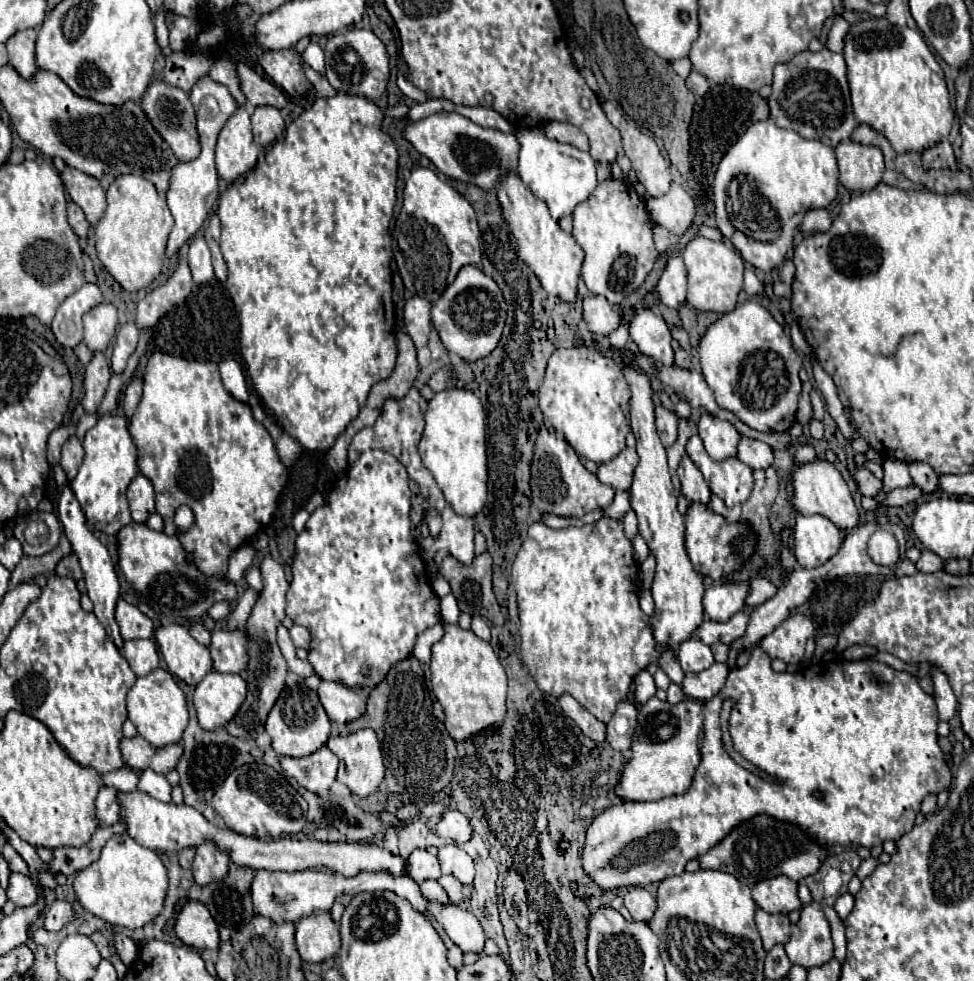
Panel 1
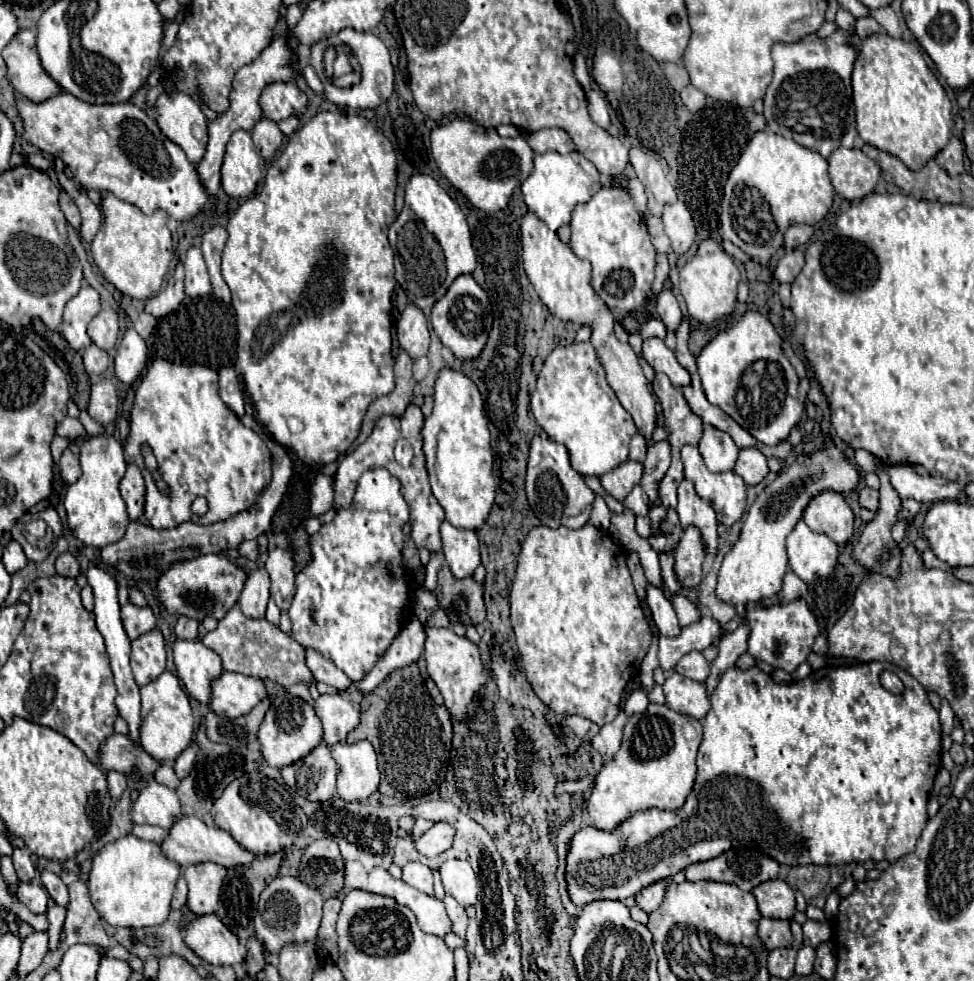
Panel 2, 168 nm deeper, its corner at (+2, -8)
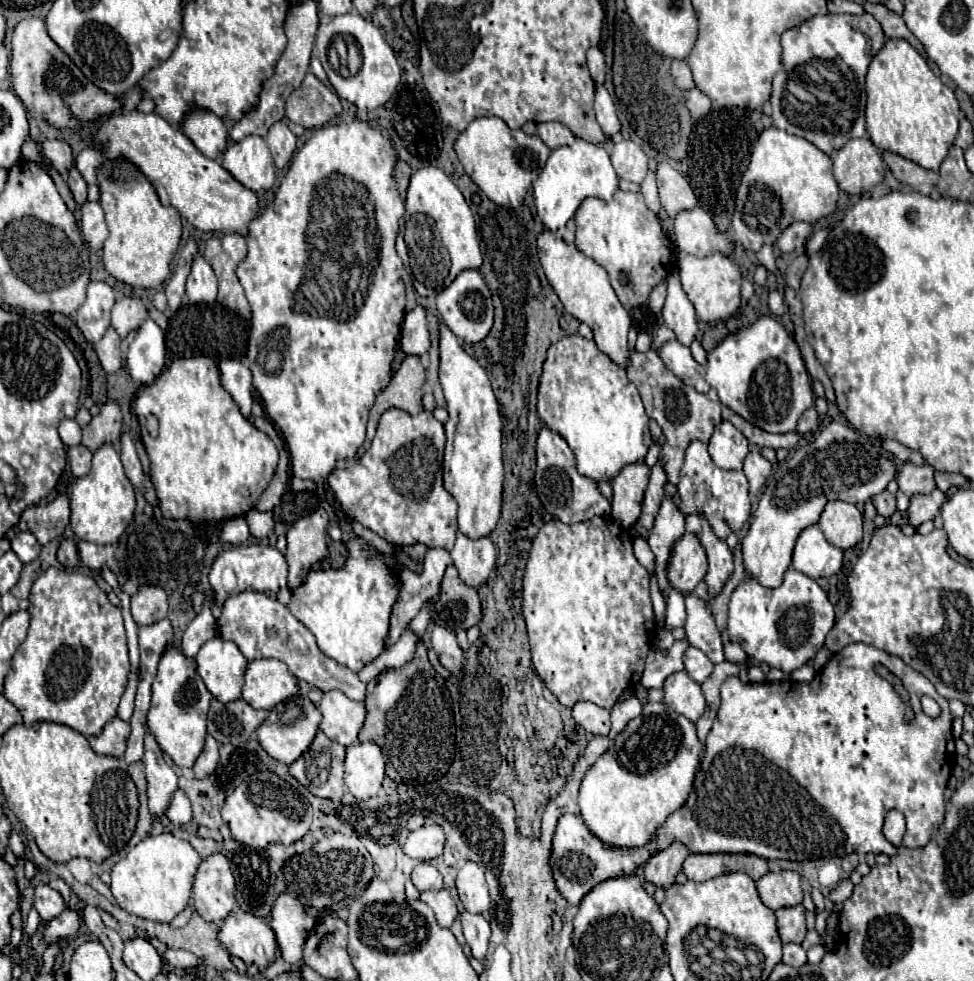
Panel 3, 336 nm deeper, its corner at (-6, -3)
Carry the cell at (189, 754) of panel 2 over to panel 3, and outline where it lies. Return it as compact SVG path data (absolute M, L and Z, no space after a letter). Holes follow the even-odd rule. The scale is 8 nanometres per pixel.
M208 734L208 736L206 736L204 750L202 750L202 754L198 756L198 760L194 762L192 772L194 772L196 778L204 778L204 776L208 776L208 774L214 772L216 764L218 764L218 742Z

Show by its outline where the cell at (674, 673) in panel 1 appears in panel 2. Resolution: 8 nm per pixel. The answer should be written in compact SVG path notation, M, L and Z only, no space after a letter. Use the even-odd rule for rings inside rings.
M648 585L648 607L652 609L652 617L654 617L654 623L658 627L658 631L666 637L676 637L680 635L680 625L678 625L678 619L676 619L676 611L672 607L672 603L664 597L664 593L656 587L650 587Z

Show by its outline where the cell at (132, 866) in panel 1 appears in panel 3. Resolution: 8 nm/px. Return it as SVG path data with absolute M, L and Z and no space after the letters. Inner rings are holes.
M172 834L146 836L114 864L110 872L112 896L122 910L134 916L154 922L170 922L188 906L194 874L200 862L202 858L186 840L174 838Z

